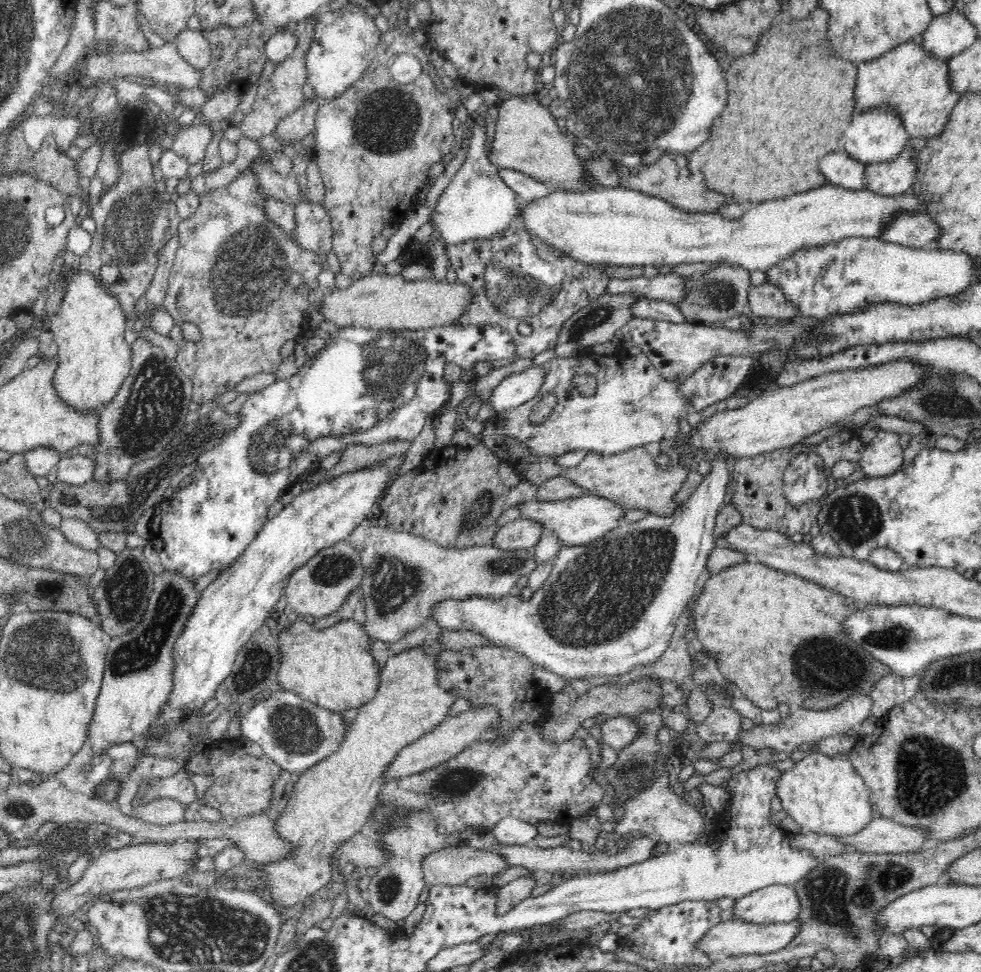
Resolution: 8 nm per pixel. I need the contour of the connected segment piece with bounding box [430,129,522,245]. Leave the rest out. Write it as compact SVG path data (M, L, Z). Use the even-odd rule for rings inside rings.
M481 129L471 134L466 162L452 176L433 208L430 223L442 235L446 245L500 236L514 218L521 216L522 206L518 205L516 194L502 181L500 169L488 159L485 142L486 136Z

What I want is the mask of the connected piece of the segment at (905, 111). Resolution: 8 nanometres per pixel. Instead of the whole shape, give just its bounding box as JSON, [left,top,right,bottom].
[855,43,961,138]

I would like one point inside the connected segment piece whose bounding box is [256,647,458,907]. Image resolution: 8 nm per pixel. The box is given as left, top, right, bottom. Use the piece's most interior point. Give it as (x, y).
(331, 801)

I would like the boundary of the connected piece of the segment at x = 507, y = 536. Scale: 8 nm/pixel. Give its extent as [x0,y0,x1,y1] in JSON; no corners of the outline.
[492,516,543,551]

